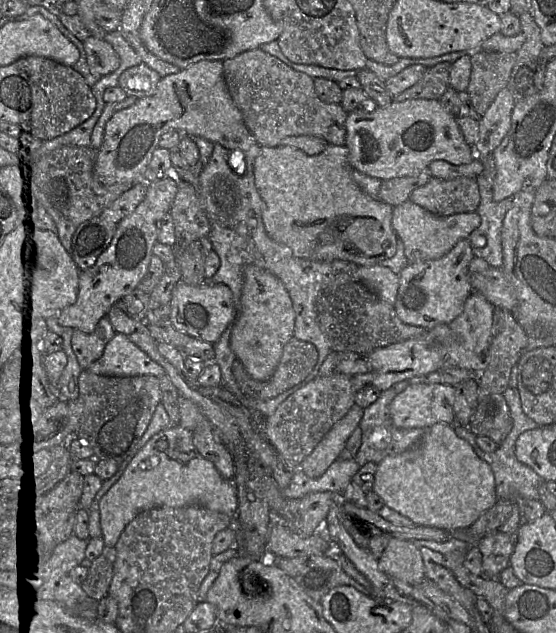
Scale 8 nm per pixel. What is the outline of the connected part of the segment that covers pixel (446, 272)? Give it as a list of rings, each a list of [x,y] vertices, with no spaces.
[[[464,238],[459,240],[452,249],[441,258],[408,264],[398,274],[399,288],[394,304],[398,318],[403,323],[419,326],[428,330],[438,324],[450,322],[458,317],[463,311],[466,299],[473,291],[469,278],[469,264],[473,258],[472,244],[469,238]]]

